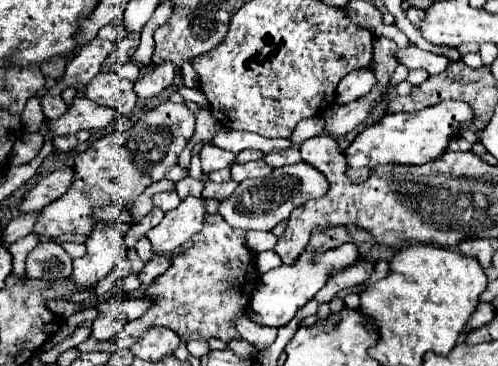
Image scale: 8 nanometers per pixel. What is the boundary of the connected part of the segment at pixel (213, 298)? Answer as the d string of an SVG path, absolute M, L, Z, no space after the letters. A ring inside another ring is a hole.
M218 213L206 215L202 233L192 237L194 245L182 255L172 257L170 269L148 289L148 295L154 299L152 307L140 319L128 321L114 337L116 347L126 349L128 345L134 345L150 327L156 325L174 329L174 333L178 333L178 337L186 343L192 339L208 341L212 337L226 343L236 337L232 321L246 313L250 293L256 283L254 253L246 247L244 237L246 231L230 227ZM238 273L250 273L250 277L240 281Z

